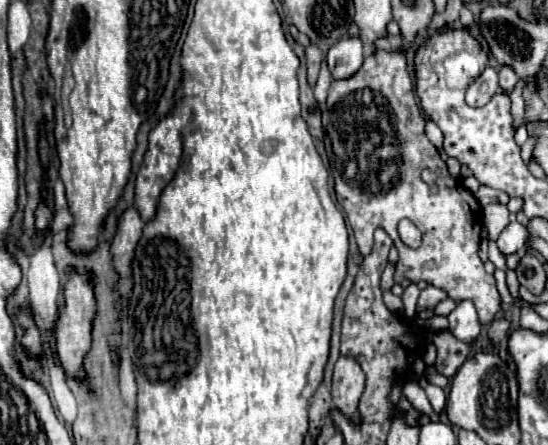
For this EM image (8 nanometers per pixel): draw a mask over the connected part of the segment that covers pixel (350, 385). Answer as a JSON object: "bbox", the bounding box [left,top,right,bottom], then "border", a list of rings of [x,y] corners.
{"bbox":[333,356,365,424],"border":[[[341,356],[333,370],[333,404],[339,412],[343,412],[353,424],[359,424],[359,398],[363,394],[365,376],[361,366],[349,358]]]}

